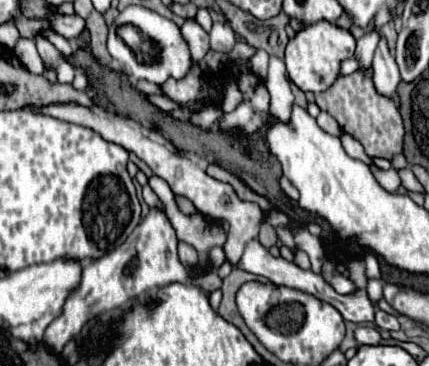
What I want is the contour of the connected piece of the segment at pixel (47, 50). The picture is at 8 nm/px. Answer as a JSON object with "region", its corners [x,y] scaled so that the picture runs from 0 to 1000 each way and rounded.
{"region":[[[84,96],[79,117],[84,117],[84,134],[89,134],[89,145],[93,145],[93,156],[98,156],[98,167],[107,178],[140,183],[135,194],[149,189],[149,210],[135,210],[135,227],[168,227],[168,216],[172,216],[172,183],[140,150],[140,139],[112,107],[103,107],[98,96]]]}

